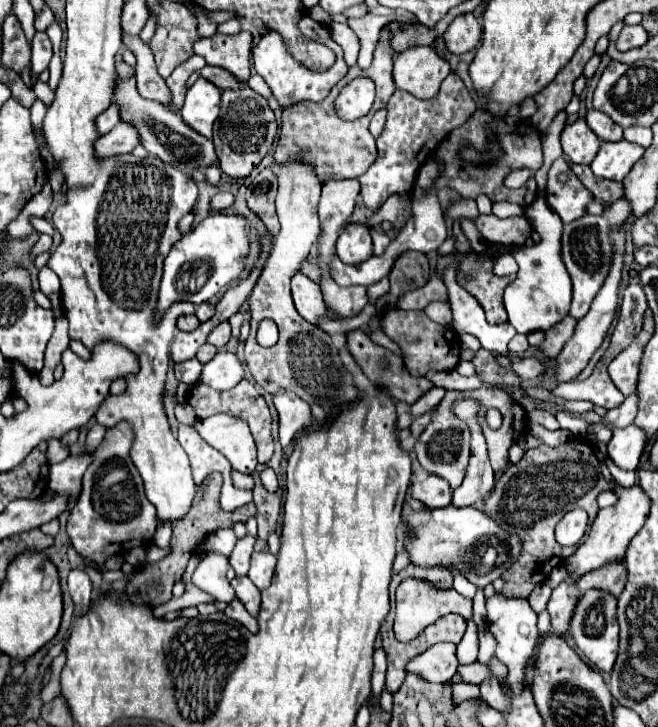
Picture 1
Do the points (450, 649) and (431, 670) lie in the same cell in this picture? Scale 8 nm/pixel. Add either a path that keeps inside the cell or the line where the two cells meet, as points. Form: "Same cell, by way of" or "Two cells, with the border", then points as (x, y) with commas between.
Same cell, by way of (430, 669)

